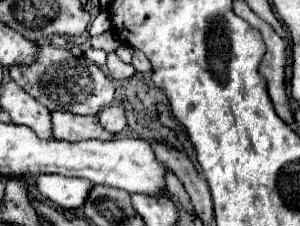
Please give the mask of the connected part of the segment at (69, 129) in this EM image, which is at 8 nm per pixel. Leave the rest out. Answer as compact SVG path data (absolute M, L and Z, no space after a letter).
M53 112L53 136L57 140L113 140L115 134L107 132L97 116L75 116L71 112Z

